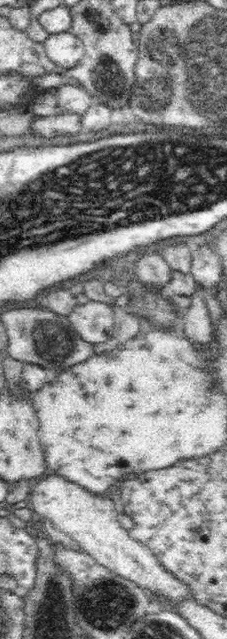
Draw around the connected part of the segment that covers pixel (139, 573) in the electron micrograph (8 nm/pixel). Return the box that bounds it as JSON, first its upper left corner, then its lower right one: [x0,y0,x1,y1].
[28,472,191,600]

